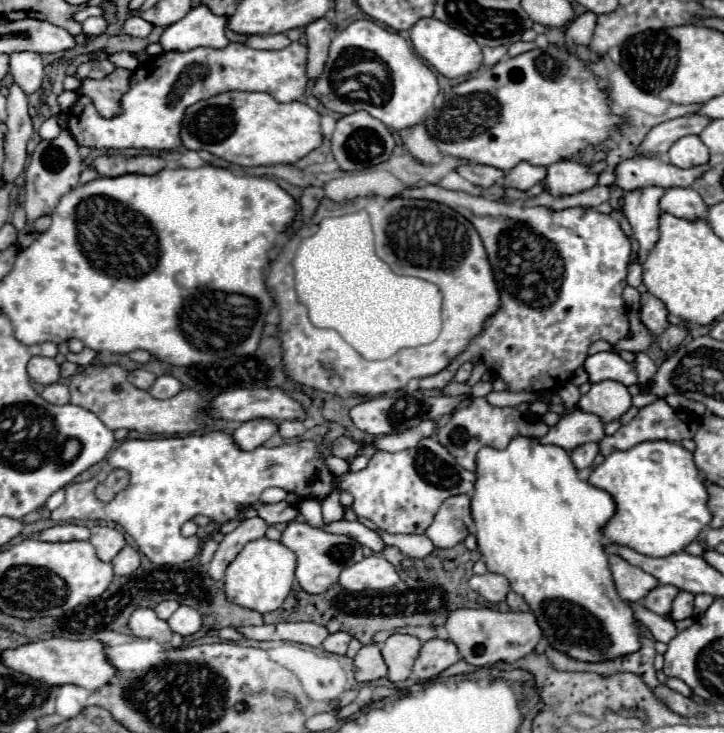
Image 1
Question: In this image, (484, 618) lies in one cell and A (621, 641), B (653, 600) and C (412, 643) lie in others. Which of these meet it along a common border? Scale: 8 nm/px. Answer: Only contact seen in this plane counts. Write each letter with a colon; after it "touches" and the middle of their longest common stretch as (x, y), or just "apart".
A: touches (537, 623)
B: apart
C: apart

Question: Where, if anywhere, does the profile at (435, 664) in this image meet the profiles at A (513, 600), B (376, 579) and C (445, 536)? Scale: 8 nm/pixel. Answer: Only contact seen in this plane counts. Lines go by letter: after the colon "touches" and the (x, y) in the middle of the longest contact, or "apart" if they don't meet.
A: apart
B: apart
C: apart

